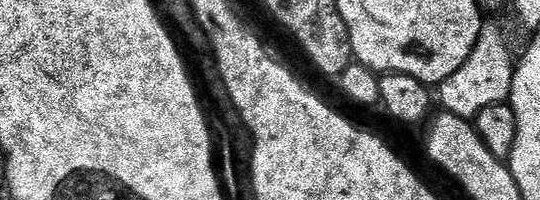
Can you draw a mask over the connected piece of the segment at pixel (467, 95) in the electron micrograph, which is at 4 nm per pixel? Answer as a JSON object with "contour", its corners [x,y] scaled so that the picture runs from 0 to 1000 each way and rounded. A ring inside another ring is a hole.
{"contour":[[[893,125],[887,200],[880,240],[872,240],[872,280],[857,300],[857,340],[850,340],[843,380],[828,380],[828,400],[815,415],[815,545],[822,565],[841,570],[852,590],[881,595],[883,570],[894,560],[894,540],[909,540],[926,510],[941,515],[944,405],[943,210],[924,135]]]}

